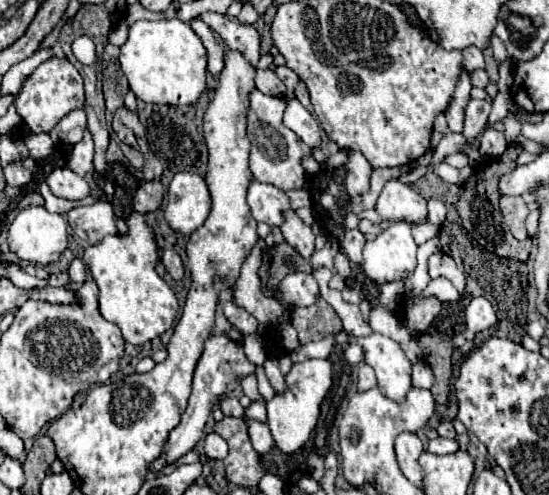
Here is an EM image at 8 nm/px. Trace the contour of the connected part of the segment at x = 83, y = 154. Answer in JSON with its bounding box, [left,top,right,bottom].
[68,131,94,177]

